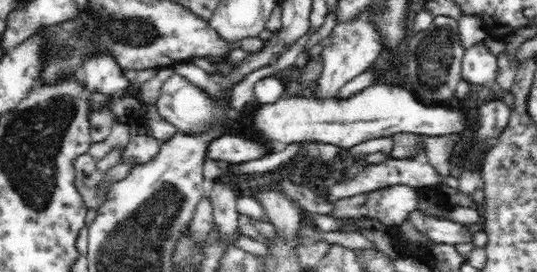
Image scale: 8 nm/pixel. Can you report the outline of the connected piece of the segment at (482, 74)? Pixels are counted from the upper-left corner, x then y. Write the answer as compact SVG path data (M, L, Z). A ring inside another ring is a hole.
M486 42L477 43L466 49L462 60L462 76L472 84L481 84L493 93L498 92L496 80L497 56L486 47Z

